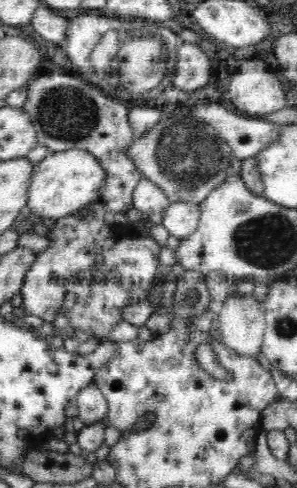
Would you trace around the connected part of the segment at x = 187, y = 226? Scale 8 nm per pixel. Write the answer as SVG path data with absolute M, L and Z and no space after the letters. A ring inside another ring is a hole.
M171 202L163 212L162 222L166 230L178 239L185 239L199 225L200 208L190 202Z

